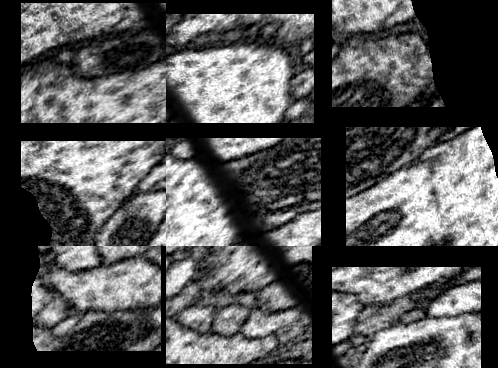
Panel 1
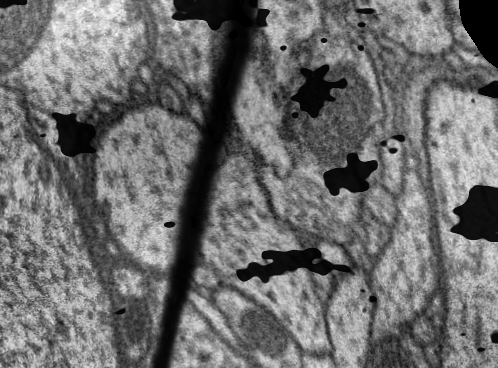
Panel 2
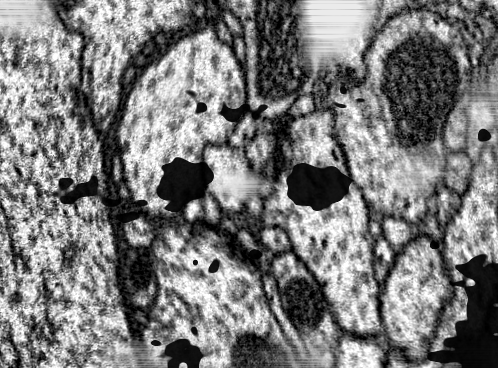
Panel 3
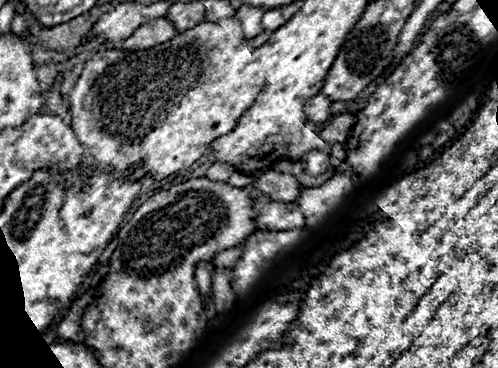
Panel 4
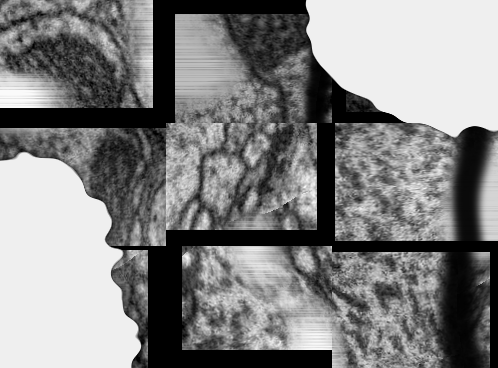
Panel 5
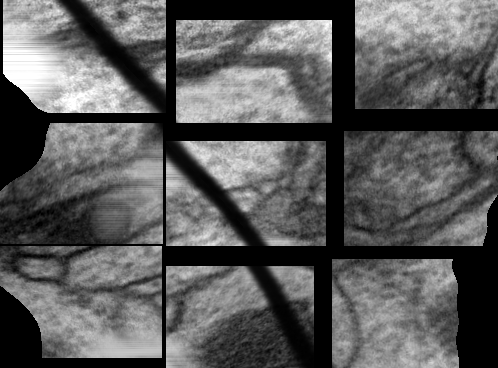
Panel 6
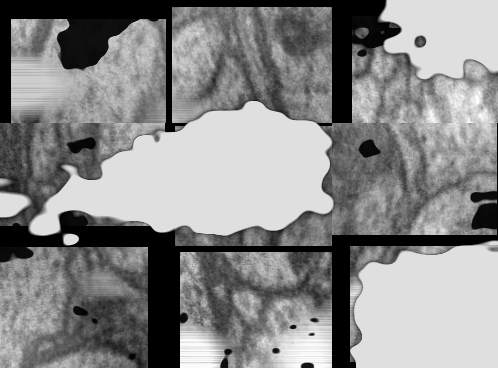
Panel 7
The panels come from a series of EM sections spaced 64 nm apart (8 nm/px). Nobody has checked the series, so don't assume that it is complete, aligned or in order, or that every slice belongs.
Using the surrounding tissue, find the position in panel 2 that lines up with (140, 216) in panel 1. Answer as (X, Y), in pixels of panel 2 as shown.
(244, 320)

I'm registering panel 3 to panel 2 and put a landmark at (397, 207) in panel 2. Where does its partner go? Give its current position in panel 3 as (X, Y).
(471, 179)

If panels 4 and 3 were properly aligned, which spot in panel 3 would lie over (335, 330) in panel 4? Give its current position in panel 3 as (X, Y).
(64, 150)

